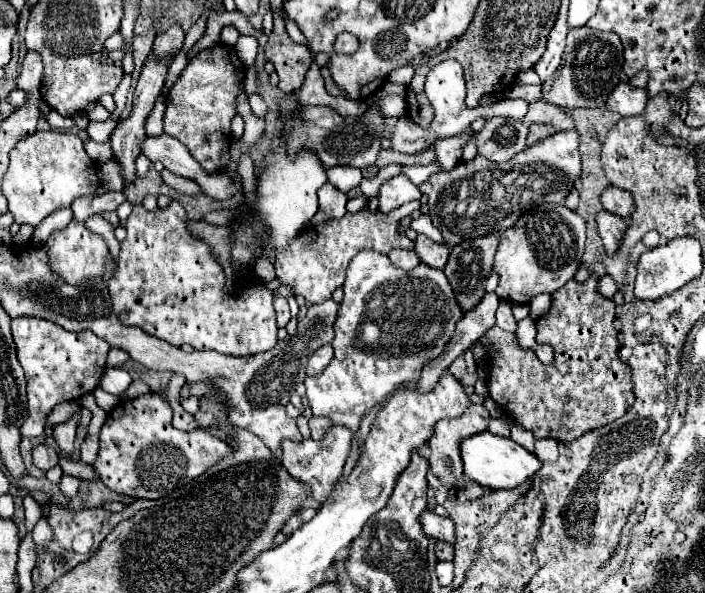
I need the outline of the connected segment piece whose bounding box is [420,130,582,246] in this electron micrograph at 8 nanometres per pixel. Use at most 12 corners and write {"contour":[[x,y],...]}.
{"contour":[[578,132],[494,164],[432,174],[432,224],[448,244],[502,234],[522,212],[564,204]]}

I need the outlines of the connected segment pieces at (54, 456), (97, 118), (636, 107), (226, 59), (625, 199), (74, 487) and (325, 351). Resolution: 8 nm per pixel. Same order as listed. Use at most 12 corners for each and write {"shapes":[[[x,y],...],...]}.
{"shapes":[[[46,444],[34,446],[34,466],[50,470],[58,464],[58,452]],[[100,102],[86,108],[92,122],[106,122],[110,112]],[[620,82],[608,96],[606,108],[620,116],[644,110],[644,88]],[[216,44],[168,94],[164,132],[208,172],[230,140],[244,66]],[[606,188],[600,200],[608,212],[628,218],[634,198],[622,188]],[[64,474],[60,492],[68,498],[78,494],[80,480]],[[330,344],[308,358],[306,374],[318,376],[332,360]]]}

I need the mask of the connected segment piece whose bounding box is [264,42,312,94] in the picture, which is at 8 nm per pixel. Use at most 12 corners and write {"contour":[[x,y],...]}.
{"contour":[[268,42],[266,60],[274,64],[282,92],[296,92],[310,68],[308,48]]}

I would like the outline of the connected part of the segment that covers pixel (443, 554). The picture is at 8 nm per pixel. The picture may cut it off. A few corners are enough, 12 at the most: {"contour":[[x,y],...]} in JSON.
{"contour":[[436,542],[436,558],[452,562],[454,548],[446,542]]}

